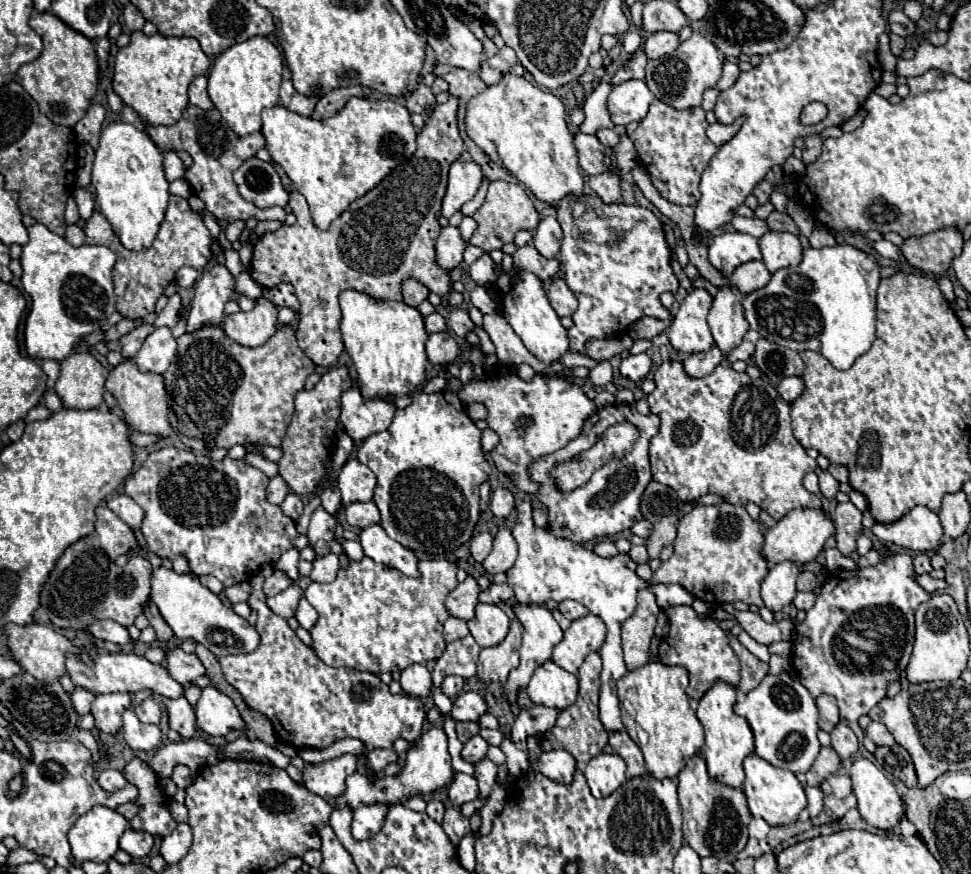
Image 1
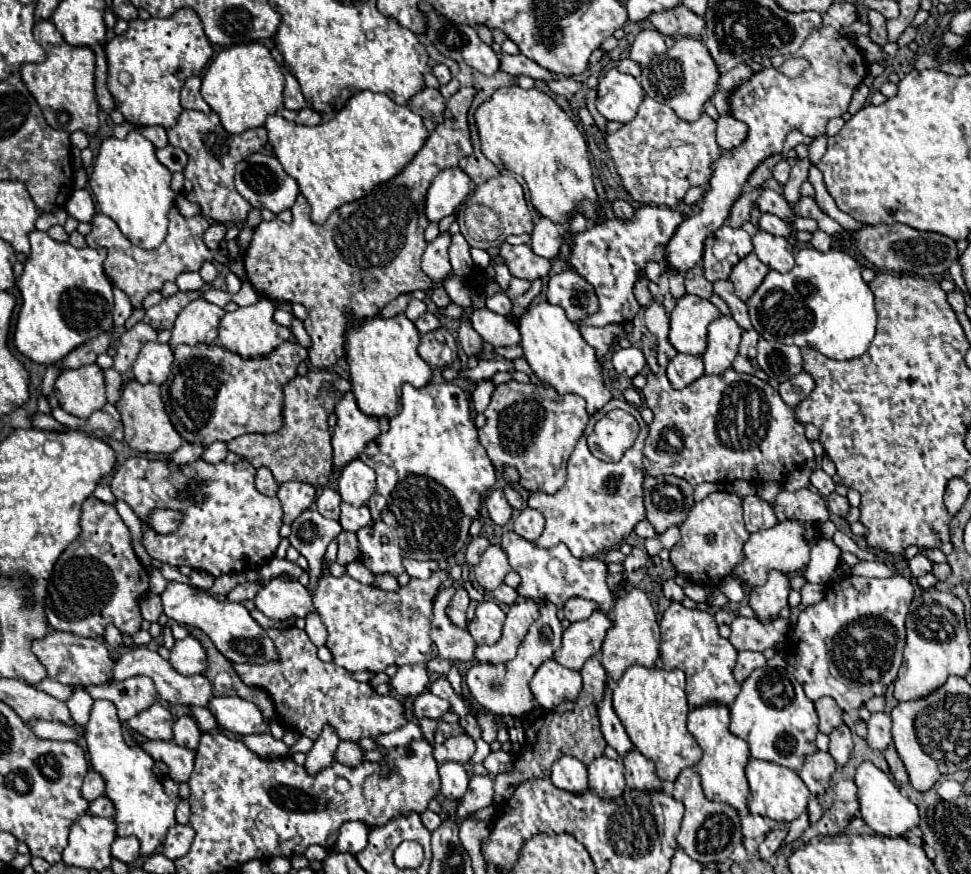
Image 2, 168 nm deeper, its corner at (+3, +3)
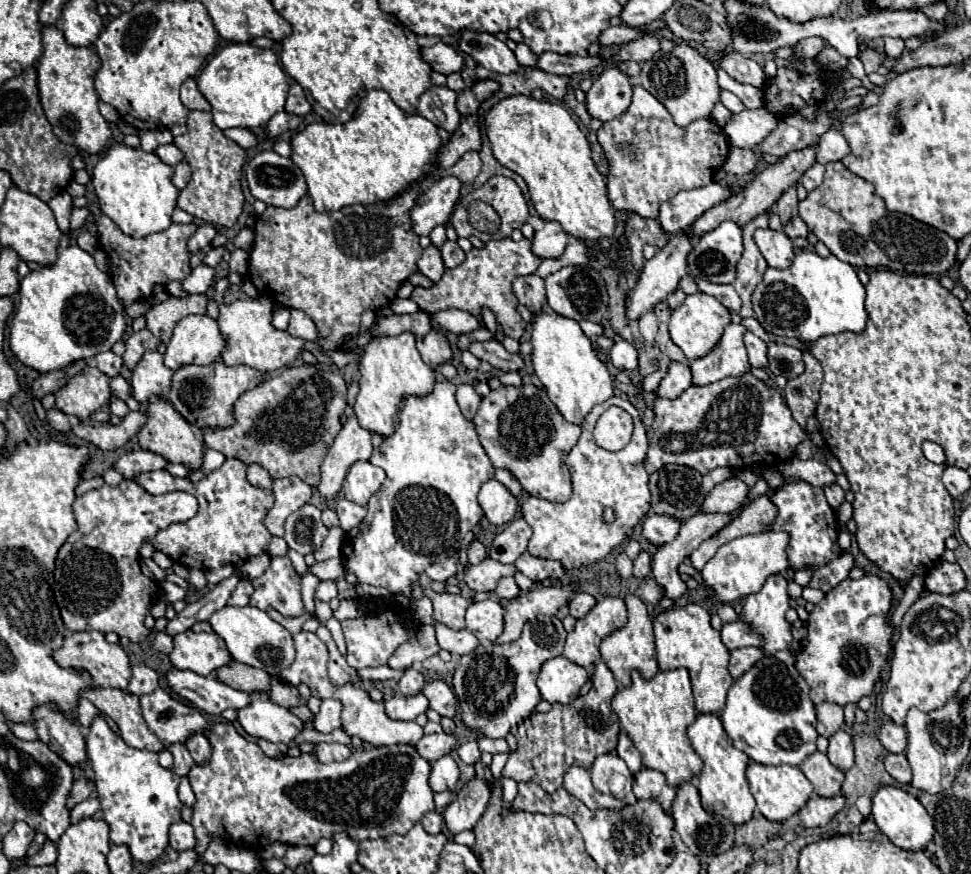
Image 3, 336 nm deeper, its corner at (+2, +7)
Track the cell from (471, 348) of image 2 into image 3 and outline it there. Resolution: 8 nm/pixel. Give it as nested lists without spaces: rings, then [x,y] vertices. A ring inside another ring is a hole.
[[[489,340],[489,342],[471,342],[469,344],[469,352],[473,356],[477,356],[479,360],[489,362],[491,366],[499,368],[499,370],[521,370],[523,368],[523,360],[519,354],[509,354],[501,342],[497,340]]]

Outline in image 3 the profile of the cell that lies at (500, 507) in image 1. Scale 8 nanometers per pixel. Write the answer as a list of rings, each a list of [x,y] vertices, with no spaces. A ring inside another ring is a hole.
[[[495,478],[481,486],[479,504],[485,510],[489,522],[495,526],[509,524],[517,512],[517,498]]]

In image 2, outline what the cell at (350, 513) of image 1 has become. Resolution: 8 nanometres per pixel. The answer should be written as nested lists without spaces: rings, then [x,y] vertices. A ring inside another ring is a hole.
[[[342,502],[342,504],[340,504],[340,510],[342,510],[342,514],[340,514],[340,526],[342,526],[342,530],[346,530],[346,532],[358,532],[360,528],[364,528],[364,526],[368,526],[368,524],[372,522],[368,506],[356,508],[356,506],[352,506],[352,504]]]

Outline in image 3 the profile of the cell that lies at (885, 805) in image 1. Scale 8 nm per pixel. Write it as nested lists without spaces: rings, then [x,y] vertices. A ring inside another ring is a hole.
[[[881,784],[875,794],[873,794],[873,810],[871,810],[871,818],[875,820],[875,824],[879,826],[879,830],[899,848],[905,850],[923,850],[927,846],[927,842],[933,838],[933,820],[927,814],[927,810],[923,808],[923,804],[911,796],[909,792],[897,788],[897,786],[887,786]]]

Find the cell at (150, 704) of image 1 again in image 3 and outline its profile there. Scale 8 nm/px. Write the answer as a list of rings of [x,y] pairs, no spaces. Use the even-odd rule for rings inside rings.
[[[145,664],[133,666],[133,676],[125,690],[127,694],[143,696],[143,694],[151,694],[151,690],[157,690],[157,688],[159,688],[159,676],[153,668],[149,668]]]

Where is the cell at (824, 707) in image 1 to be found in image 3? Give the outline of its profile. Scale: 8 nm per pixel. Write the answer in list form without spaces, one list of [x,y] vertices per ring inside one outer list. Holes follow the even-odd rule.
[[[821,702],[815,706],[817,710],[817,732],[825,738],[833,736],[843,724],[843,708],[833,702]]]

